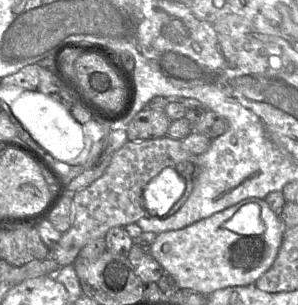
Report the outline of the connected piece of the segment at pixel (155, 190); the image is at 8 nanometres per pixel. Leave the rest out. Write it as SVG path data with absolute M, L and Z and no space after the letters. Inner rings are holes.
M165 168L143 190L144 204L151 217L164 218L186 189L185 179L173 168Z

